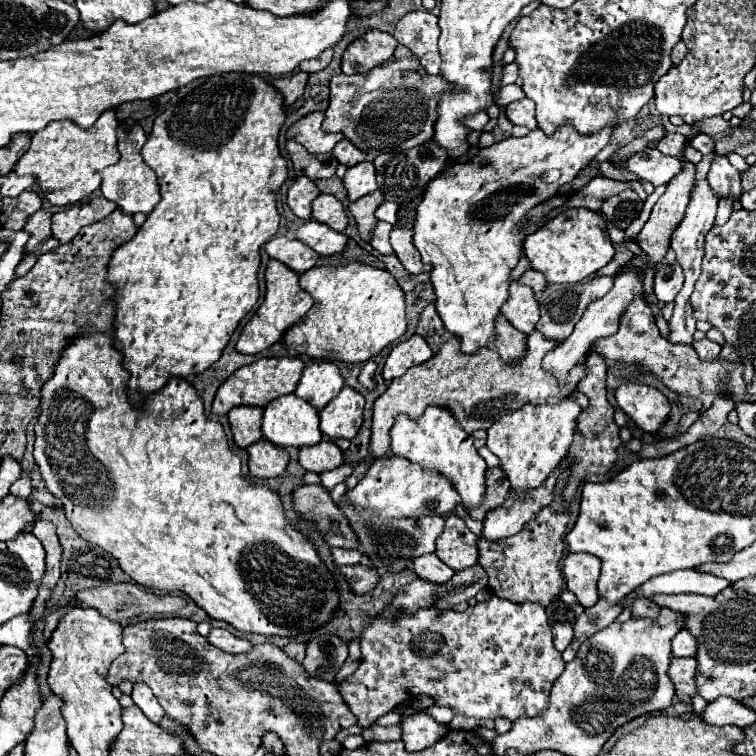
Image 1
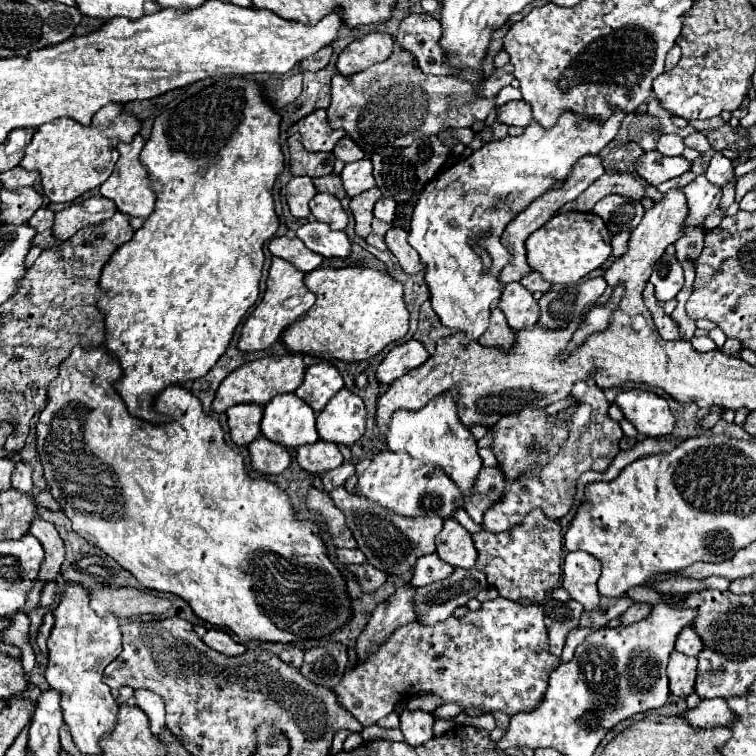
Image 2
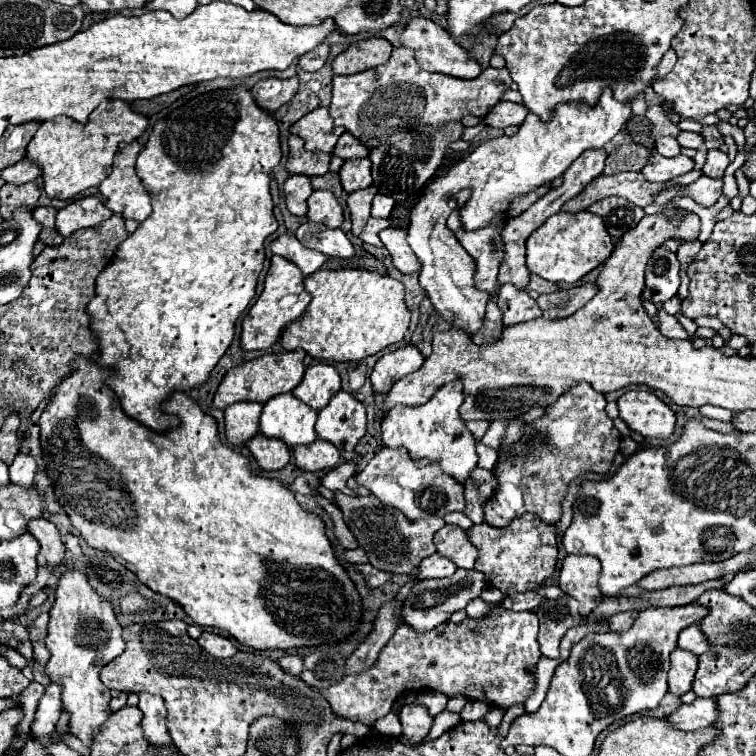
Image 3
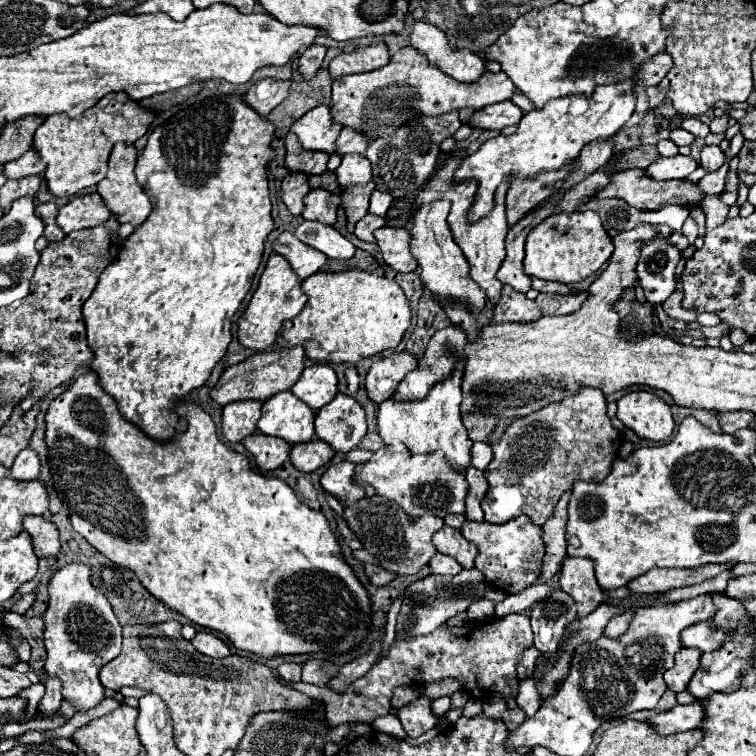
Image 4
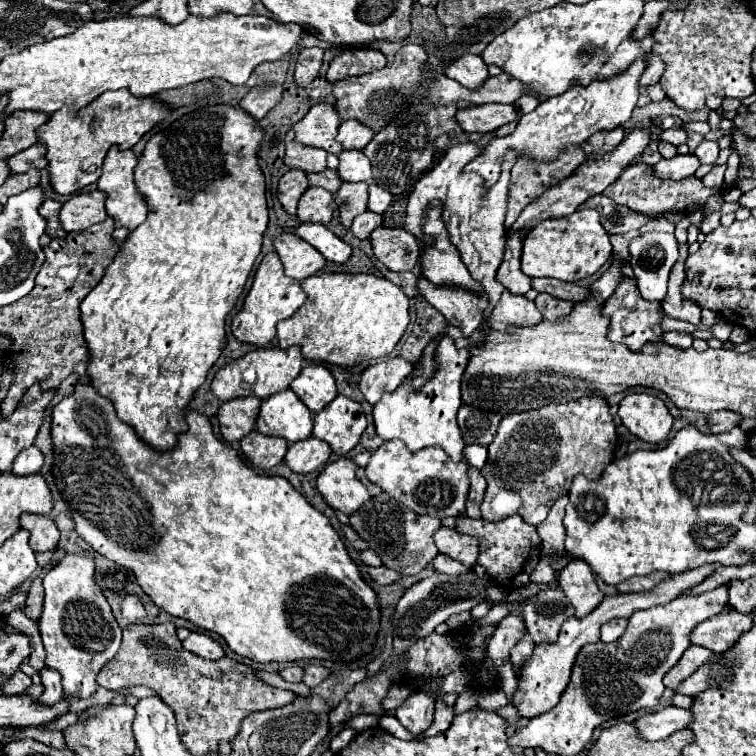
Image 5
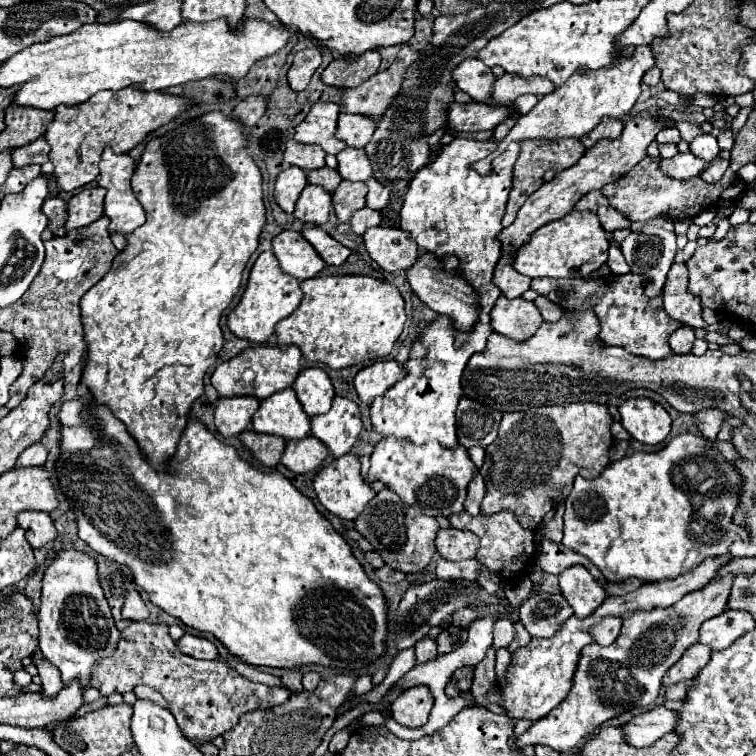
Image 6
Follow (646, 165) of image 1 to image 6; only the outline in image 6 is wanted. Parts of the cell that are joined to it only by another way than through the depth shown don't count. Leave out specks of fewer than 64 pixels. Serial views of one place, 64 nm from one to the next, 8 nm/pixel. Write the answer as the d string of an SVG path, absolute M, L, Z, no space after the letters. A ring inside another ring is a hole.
M686 152L686 154L676 154L670 160L662 160L660 166L662 166L664 174L668 174L672 178L678 178L678 180L686 180L686 178L700 176L702 170L708 166L708 162L700 160L692 152Z

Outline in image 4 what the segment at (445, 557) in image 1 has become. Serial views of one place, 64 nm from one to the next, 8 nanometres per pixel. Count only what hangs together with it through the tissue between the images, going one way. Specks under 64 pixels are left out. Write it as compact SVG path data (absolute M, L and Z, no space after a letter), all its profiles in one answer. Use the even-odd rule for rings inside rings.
M444 526L434 534L434 546L438 552L452 556L462 568L474 568L474 558L478 554L478 548L468 542L456 528Z

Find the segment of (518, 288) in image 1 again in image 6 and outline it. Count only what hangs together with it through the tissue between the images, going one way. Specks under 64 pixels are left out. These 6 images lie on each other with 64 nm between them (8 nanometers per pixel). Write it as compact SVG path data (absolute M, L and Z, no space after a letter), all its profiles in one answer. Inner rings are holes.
M500 296L492 308L492 324L494 332L502 336L512 340L528 340L540 328L542 320L534 302L524 298L508 300L506 296Z

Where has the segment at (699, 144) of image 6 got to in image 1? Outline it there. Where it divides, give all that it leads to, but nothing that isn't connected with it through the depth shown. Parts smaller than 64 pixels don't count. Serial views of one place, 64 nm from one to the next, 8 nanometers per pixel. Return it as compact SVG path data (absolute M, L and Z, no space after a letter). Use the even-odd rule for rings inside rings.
M716 156L712 160L710 172L708 172L708 182L712 186L712 190L720 196L728 196L732 194L734 198L738 198L740 192L740 172L728 162L726 156Z

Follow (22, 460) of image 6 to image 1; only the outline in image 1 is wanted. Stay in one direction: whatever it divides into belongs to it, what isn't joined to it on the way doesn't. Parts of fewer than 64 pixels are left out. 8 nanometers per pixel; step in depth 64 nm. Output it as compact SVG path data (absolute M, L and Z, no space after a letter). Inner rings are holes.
M22 470L22 476L12 484L10 492L14 496L20 496L20 498L28 498L30 496L30 476L26 470Z

